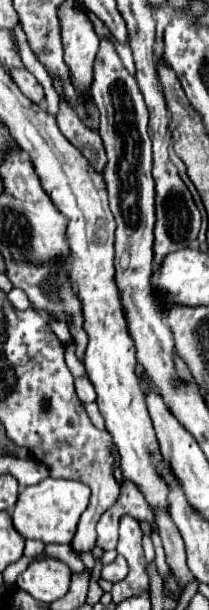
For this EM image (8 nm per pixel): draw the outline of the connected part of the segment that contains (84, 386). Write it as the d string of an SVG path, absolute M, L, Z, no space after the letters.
M86 377L76 379L76 393L78 393L78 397L80 397L82 403L92 403L92 401L96 401L96 391L94 391L90 379L86 379Z

